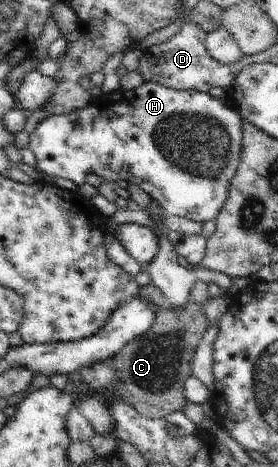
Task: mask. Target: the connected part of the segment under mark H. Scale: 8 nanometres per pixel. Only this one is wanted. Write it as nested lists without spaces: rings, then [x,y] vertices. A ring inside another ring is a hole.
[[[151,80],[135,90],[120,88],[91,100],[83,110],[49,115],[37,124],[28,144],[35,156],[37,172],[69,180],[77,186],[86,183],[87,174],[97,174],[103,181],[124,180],[137,184],[169,216],[176,215],[201,224],[217,218],[227,200],[241,157],[243,124],[233,106],[210,93],[174,90]]]

